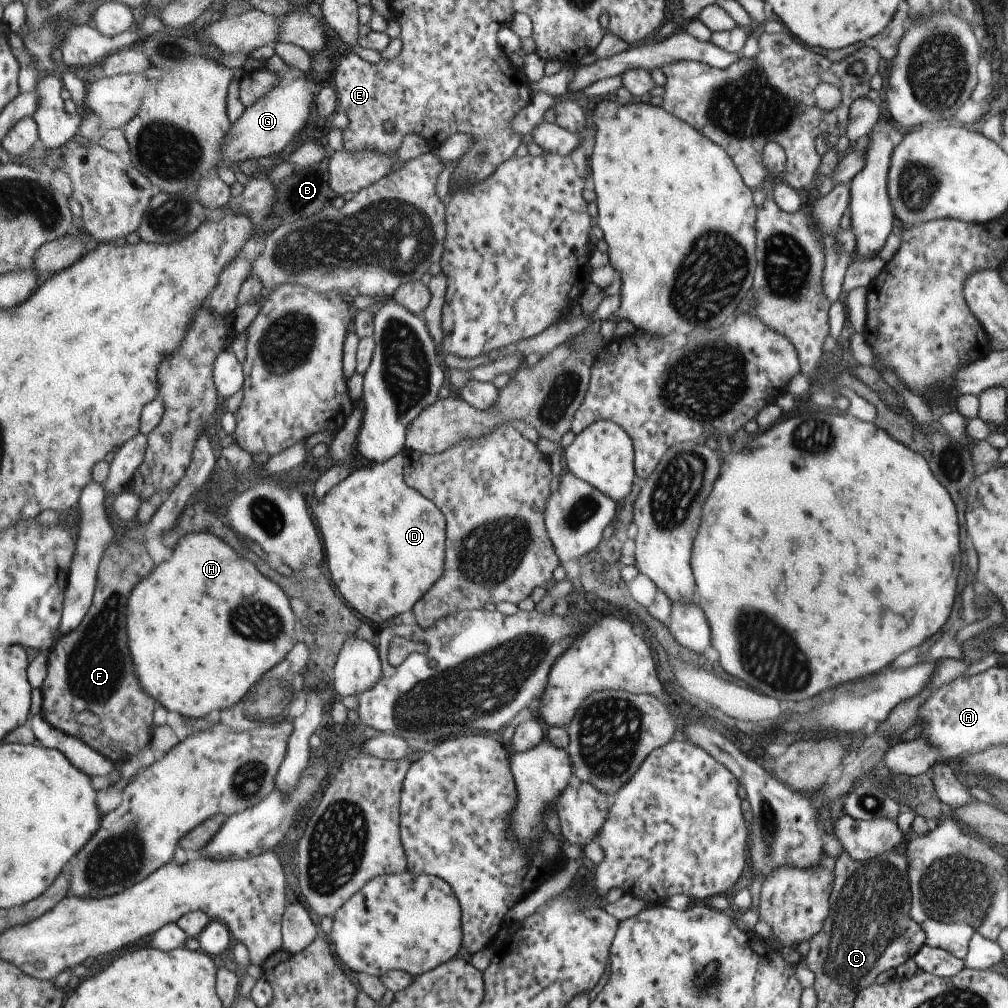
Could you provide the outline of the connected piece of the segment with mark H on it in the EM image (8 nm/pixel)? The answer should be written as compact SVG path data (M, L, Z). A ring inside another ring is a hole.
M189 533L181 538L172 551L171 558L155 567L155 572L139 582L128 597L127 648L135 667L136 677L142 689L160 704L170 717L179 714L189 719L201 719L211 710L228 709L255 684L263 673L284 659L289 649L296 643L293 627L293 611L286 594L273 582L263 578L249 560L243 560L226 542L213 533Z

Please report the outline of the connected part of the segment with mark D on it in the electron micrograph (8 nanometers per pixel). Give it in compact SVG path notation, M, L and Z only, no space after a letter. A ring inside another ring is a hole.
M399 454L353 470L324 494L321 502L315 500L309 509L325 548L325 573L349 606L371 622L385 622L411 609L443 570L443 515L430 500L406 485L402 477L402 460Z

